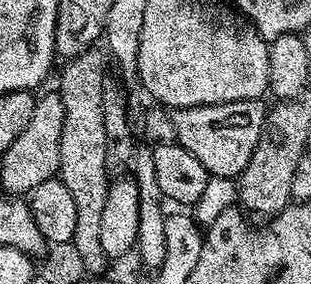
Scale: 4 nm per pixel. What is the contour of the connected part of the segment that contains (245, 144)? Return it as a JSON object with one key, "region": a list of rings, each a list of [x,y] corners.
{"region":[[[255,99],[175,109],[171,114],[175,142],[195,155],[211,176],[236,179],[248,165],[265,127],[268,105],[264,102]]]}

